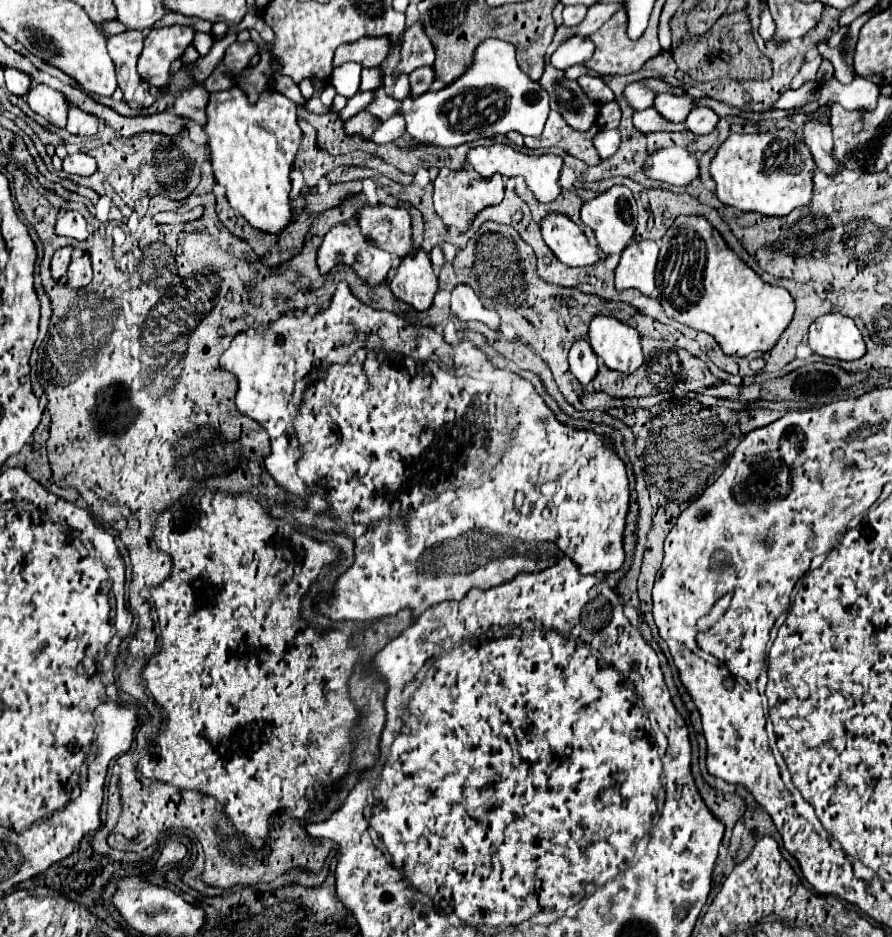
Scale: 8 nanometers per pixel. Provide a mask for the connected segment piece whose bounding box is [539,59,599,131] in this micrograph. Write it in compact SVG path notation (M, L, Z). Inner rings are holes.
M549 59L539 83L551 97L551 109L561 113L561 117L565 117L565 121L573 125L573 129L585 131L589 129L589 125L595 125L599 105L583 93L577 81L565 79L563 71L551 67Z

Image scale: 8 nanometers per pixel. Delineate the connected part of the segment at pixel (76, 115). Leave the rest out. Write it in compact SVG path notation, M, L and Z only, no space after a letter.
M69 107L69 121L67 121L67 131L71 135L93 135L99 129L99 119L77 109Z

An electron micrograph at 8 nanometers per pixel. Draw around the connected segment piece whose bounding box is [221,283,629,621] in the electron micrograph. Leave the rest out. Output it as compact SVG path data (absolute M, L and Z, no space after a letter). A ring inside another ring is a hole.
M339 283L339 287L337 287L337 291L335 291L335 295L333 295L333 299L331 299L331 303L329 303L329 307L327 307L327 309L325 309L325 311L319 311L319 313L315 313L315 315L311 315L311 317L309 317L309 313L301 313L301 317L285 317L285 315L283 315L283 317L281 317L281 319L277 319L277 321L273 321L273 323L271 323L271 327L269 327L269 329L267 329L267 331L263 331L263 333L259 333L259 331L253 331L253 329L249 329L249 331L245 331L245 333L239 333L239 335L235 335L235 339L233 339L233 343L231 343L231 347L229 347L229 349L227 349L227 351L225 351L225 353L223 353L223 355L221 355L221 365L223 365L223 369L227 369L227 371L231 371L231 373L235 373L235 375L237 375L237 381L239 381L239 391L237 391L237 397L235 397L235 403L237 403L237 409L239 409L239 411L241 411L241 413L243 413L243 415L247 415L247 417L251 417L251 419L255 419L255 421L257 421L257 423L259 423L259 425L261 425L261 427L263 427L263 429L265 429L265 431L267 431L267 433L269 433L269 437L271 437L271 455L269 455L269 459L265 459L265 467L267 467L267 471L269 471L269 473L271 473L271 477L273 477L273 479L275 479L275 482L276 482L276 483L277 483L277 485L279 485L279 486L280 486L280 487L282 487L282 488L284 488L284 489L285 489L285 490L286 490L286 497L287 497L287 499L288 499L288 502L287 502L287 504L286 504L286 508L287 508L287 509L288 509L288 510L289 510L289 512L290 512L290 514L291 514L291 515L292 515L292 516L293 516L293 517L294 517L294 518L295 518L295 519L297 519L297 521L299 521L299 523L301 523L301 525L313 525L313 527L319 527L319 529L333 529L333 531L337 531L337 533L341 533L341 535L349 535L349 537L353 537L353 539L355 539L355 565L353 565L353 567L351 567L351 569L349 569L349 571L345 571L345 573L343 573L343 575L341 575L341 577L339 577L339 579L337 579L337 585L335 585L335 599L333 599L333 601L327 601L327 599L323 599L323 597L321 597L321 595L317 595L317 597L315 597L315 607L317 607L317 609L319 609L319 611L321 611L321 613L325 613L325 615L327 615L327 617L331 617L331 619L333 619L333 621L341 621L341 619L353 619L353 621L367 621L367 619L381 619L381 617L385 617L385 615L395 615L395 613L397 613L397 611L401 611L401 609L413 609L413 611L417 611L417 609L419 609L419 607L421 607L421 605L435 605L435 603L441 603L441 601L445 601L445 599L461 599L461 597L463 597L463 595L467 595L467 591L469 591L469 589L473 589L473 587L479 587L479 589L491 589L491 587L497 587L497 585L501 585L501 583L505 583L505 581L511 581L511 577L515 577L515 575L519 575L519 573L525 573L525 571L531 571L531 573L535 573L535 571L541 571L541 569L547 569L547 567L549 567L549 565L555 565L555 563L557 563L557 561L559 561L559 559L561 559L561 557L569 557L569 559L571 559L571 561L573 561L573 563L575 563L575 565L579 565L579 571L581 571L581 573L585 573L585 575L595 575L595 573L609 573L609 571L617 571L617 569L619 569L619 567L621 567L621 565L623 565L623 561L625 561L625 551L623 551L623 529L625 529L625 515L627 515L627 509L629 509L629 487L627 487L627 473L625 473L625 463L623 463L623 461L621 461L621 459L619 459L619 457L617 457L617 453L615 453L615 451L613 451L613 447L611 447L611 445L609 445L609 443L607 443L607 441L605 441L605 439L601 439L601 437L599 437L599 435L595 435L595 433L591 433L591 431L577 431L577 429L573 429L573 427L569 427L569 425L561 425L561 423L559 423L559 421L557 421L557 419L555 419L555 415L553 415L553 411L551 411L551 409L549 409L549 407L547 407L547 405L545 405L545 401L543 401L543 399L541 399L541 397L539 397L539 395L537 395L537 391L535 391L535 389L533 389L533 385L531 385L531 383L529 383L529 381L525 381L525 379L521 379L521 377L519 377L519 375L515 375L515 373L511 373L511 371L509 371L509 369L495 369L495 367L493 367L493 365L491 365L491 363L489 363L489 361L487 361L487 356L486 356L486 355L485 355L485 354L484 354L484 353L483 353L483 352L481 352L481 350L479 350L479 349L477 349L477 348L476 348L476 347L474 347L474 346L473 346L473 344L472 344L472 343L471 343L471 342L470 342L470 341L469 341L469 340L468 340L468 339L465 339L465 338L464 338L464 339L463 339L463 340L461 340L461 341L460 341L460 342L459 342L459 345L451 345L451 344L449 344L449 343L445 343L445 339L443 339L443 335L441 335L441 331L437 331L437 329L431 329L431 327L419 327L419 325L417 325L417 327L415 327L415 325L409 325L409 323L407 323L407 321L403 321L403 317L397 317L397 315L393 315L393 313L389 313L389 311L377 311L377 309L373 309L373 307L367 307L367 305L363 305L363 303L361 303L361 301L359 301L359 299L357 299L357 297L353 297L353 293L351 293L351 291L349 291L349 285L347 285L347 283ZM349 341L357 341L357 342L358 342L358 343L357 343L357 344L352 344L352 345L356 345L356 346L358 346L358 345L367 345L367 347L368 347L368 348L370 348L370 349L372 349L372 350L373 350L373 351L374 351L374 352L375 352L375 351L377 351L377 350L379 350L379 349L381 349L381 348L383 348L383 345L385 345L385 349L389 349L389 353L401 353L401 355L402 355L402 356L403 356L403 357L401 357L401 356L397 356L397 358L396 358L396 360L395 360L395 363L387 363L387 359L385 359L385 353L383 353L383 351L379 351L379 353L371 353L371 351L367 351L367 349L361 349L361 351L357 351L357 353L355 353L355 355L353 355L353 359L351 359L351 363L347 363L347 365L333 365L333 367L329 367L329 369L325 369L325 375L323 375L323 377L325 377L325 379L321 379L321 381L319 381L319 383L315 383L315 385L311 385L311 387L309 387L309 389L307 389L307 391L305 391L305 399L303 399L303 401L301 401L301 417L299 417L299 419L297 419L297 421L295 421L295 435L297 435L297 439L299 439L299 449L301 449L301 453L303 453L303 455L301 455L301 454L300 454L300 452L299 452L299 451L298 451L298 450L296 450L296 449L294 449L294 448L293 448L293 445L289 445L289 444L290 444L290 439L291 439L291 438L292 438L292 436L293 436L293 434L294 434L294 431L292 431L292 430L293 430L293 429L294 429L294 427L293 427L293 423L292 423L292 421L293 421L293 413L297 413L297 403L295 403L295 401L293 401L293 389L295 389L295 383L297 383L297 381L305 381L305 377L309 377L309 374L311 374L311 372L312 372L312 370L313 370L313 369L319 369L319 370L320 370L320 369L321 369L321 367L323 367L323 366L326 366L326 365L327 365L327 364L329 364L329 363L331 363L331 364L332 364L332 363L339 363L339 362L340 362L340 361L341 361L341 360L342 360L342 361L343 361L343 359L349 359L349 357L350 357L350 356L352 356L352 349L351 349L351 350L349 350L349 349L348 349L348 348L349 348L349 346L350 346L350 345L349 345ZM437 366L443 366L443 367L444 367L444 366L445 366L445 367L448 367L448 368L449 368L449 369L447 369L447 371L443 371L443 369L439 369L439 367L437 367ZM265 381L271 381L271 391L265 391ZM553 479L555 479L555 481L557 481L557 489L555 489L555 493L553 493L553 495L545 495L545 493L543 493L543 491L541 491L541 489L543 489L543 485L545 485L545 483L547 483L547 481L553 481ZM307 485L309 485L309 487L317 487L317 489L319 489L319 493L323 493L323 495L325 495L325 497L327 497L327 502L325 502L325 501L317 501L317 502L314 502L314 501L309 501L309 497L311 497L311 495L312 495L312 494L315 494L315 493L316 493L316 492L313 492L313 491L311 491L311 490L310 490L310 489L309 489L309 488L308 488L308 486L307 486ZM517 493L523 493L523 497L525 497L525 499L523 499L523 505L521 505L521 507L517 507L517 505L515 505L515 495L517 495ZM293 495L296 495L296 496L299 496L299 497L301 497L301 498L302 498L302 499L303 499L303 500L304 500L304 502L305 502L305 503L306 503L306 504L305 504L305 506L304 506L304 507L303 507L303 508L298 508L298 507L297 507L297 506L296 506L296 505L295 505L295 503L294 503L294 502L293 502L293 501L292 501L292 500L290 500L290 499L291 499L291 497L292 497L292 496L293 496ZM487 535L489 535L489 537L495 537L495 543L483 543L483 541L477 541L477 537L487 537Z

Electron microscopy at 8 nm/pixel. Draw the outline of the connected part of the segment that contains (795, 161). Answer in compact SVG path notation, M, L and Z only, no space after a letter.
M735 133L731 135L717 151L715 159L709 167L715 183L717 183L717 197L723 205L731 205L743 213L759 213L759 215L773 215L783 217L789 215L793 209L809 205L813 199L813 175L815 175L815 161L809 149L805 149L805 141L801 135L793 133Z

